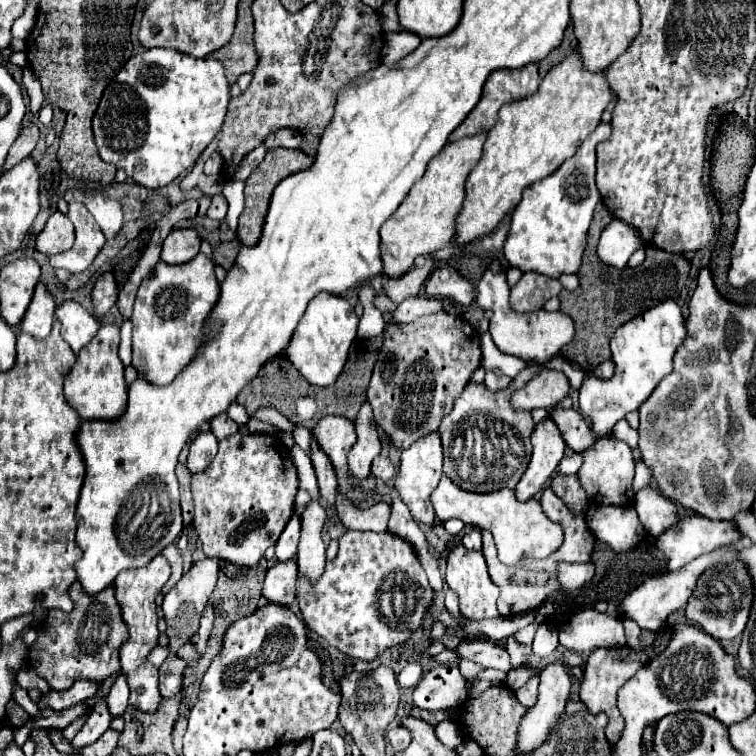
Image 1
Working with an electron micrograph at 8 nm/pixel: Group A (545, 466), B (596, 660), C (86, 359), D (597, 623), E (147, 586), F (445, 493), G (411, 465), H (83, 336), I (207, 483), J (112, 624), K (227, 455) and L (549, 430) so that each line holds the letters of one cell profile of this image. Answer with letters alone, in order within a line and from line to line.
A L
B
C
D
E
F
G
H
I K
J

